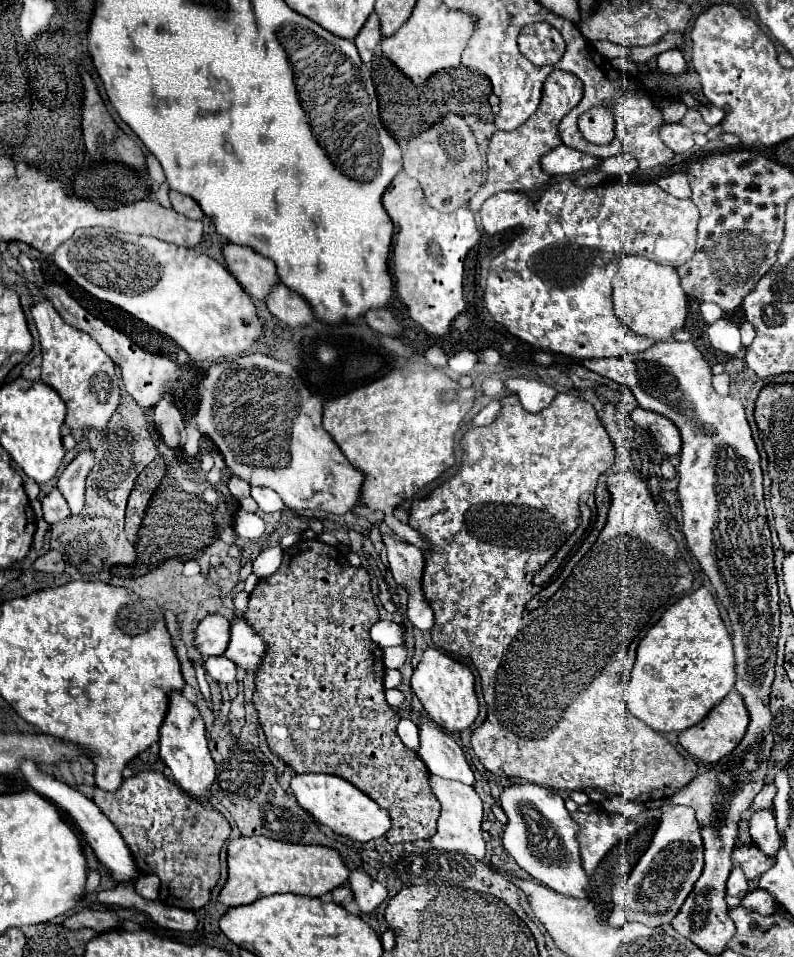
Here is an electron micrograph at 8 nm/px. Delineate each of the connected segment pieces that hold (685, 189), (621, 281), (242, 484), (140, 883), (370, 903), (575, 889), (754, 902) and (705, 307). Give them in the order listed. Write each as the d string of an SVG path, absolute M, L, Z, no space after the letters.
M677 172L677 174L669 174L669 176L663 176L659 178L657 182L667 194L675 196L675 198L691 198L691 188L689 188L689 180L683 172Z
M629 254L619 262L613 280L613 302L615 314L627 328L657 342L671 340L673 332L685 324L687 316L687 296L679 284L677 270L671 266L659 266L637 254Z
M231 476L231 480L229 480L227 488L229 488L229 492L231 492L237 500L241 500L241 498L249 496L249 490L251 490L251 486L249 486L243 478L239 478L239 476Z
M139 876L137 878L137 894L145 900L157 900L159 896L159 878L157 876Z
M353 870L349 878L351 890L355 894L355 902L361 910L361 914L373 914L375 908L387 898L387 888L375 880L369 878L363 870Z
M513 784L501 794L501 808L509 818L503 846L527 874L563 896L593 898L591 876L583 870L579 858L579 824L571 818L559 794L537 784Z
M755 888L755 890L747 892L743 896L741 906L751 910L751 912L757 912L761 916L771 916L775 912L775 900L773 900L773 896L767 890L763 890L763 888Z
M704 302L700 305L700 313L707 324L713 324L723 316L723 310L717 308L716 304Z

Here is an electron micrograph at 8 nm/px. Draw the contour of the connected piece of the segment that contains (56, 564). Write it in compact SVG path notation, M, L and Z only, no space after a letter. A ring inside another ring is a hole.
M49 550L45 555L37 558L32 566L40 572L61 573L65 569L65 561L57 550Z

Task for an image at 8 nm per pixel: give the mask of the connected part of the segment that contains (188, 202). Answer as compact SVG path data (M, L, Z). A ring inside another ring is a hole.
M169 190L169 198L171 198L171 204L173 204L173 210L175 210L175 212L179 212L179 214L183 214L183 216L187 216L187 218L195 218L195 220L203 218L201 206L199 206L195 200L191 200L189 196L183 196L183 194L179 194L179 192Z

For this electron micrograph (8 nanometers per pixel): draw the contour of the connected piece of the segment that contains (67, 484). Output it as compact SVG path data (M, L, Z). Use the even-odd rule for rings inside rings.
M87 448L79 452L73 462L61 472L57 488L61 490L63 498L67 500L73 514L79 514L85 500L85 478L95 464L95 450Z

